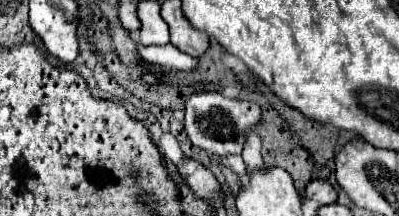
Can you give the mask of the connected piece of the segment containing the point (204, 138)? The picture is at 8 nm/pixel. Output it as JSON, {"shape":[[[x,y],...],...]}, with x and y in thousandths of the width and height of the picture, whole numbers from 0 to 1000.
{"shape":[[[494,426],[484,435],[464,481],[464,611],[484,676],[509,685],[524,713],[604,713],[614,611],[624,593],[639,593],[639,574],[654,565],[654,509],[634,472],[599,472],[574,463],[554,426]]]}

